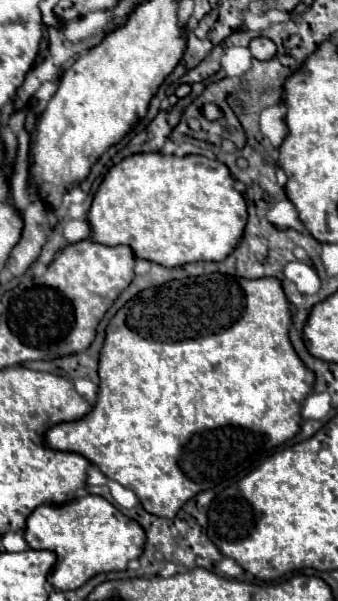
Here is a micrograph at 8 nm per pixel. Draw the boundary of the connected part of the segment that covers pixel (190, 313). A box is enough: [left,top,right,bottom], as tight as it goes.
[46,273,316,519]

